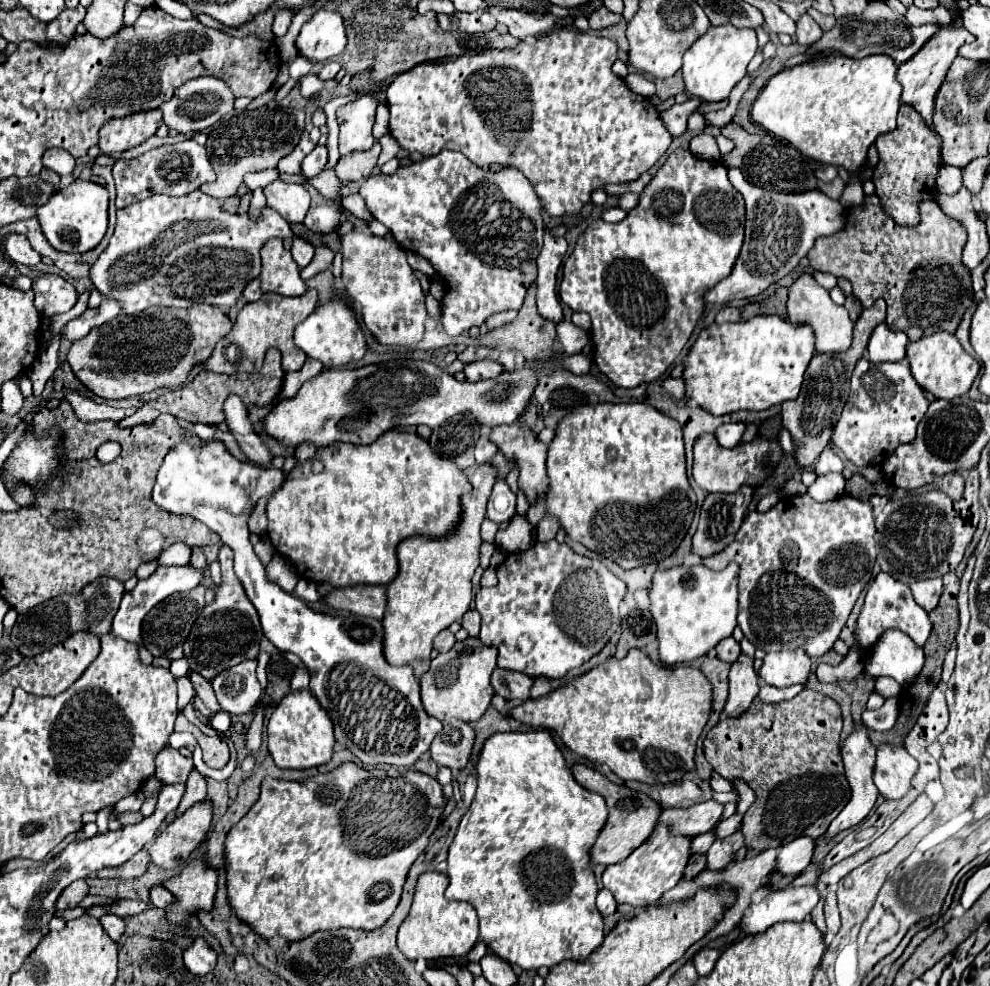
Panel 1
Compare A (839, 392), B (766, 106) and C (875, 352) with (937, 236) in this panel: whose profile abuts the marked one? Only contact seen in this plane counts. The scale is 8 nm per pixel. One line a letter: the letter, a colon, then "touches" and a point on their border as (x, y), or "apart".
A: touches (885, 308)
B: touches (857, 205)
C: touches (897, 330)

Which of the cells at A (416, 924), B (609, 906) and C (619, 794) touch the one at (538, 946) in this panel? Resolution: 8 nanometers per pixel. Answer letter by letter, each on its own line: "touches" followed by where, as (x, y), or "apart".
A: touches (463, 901)
B: touches (596, 905)
C: touches (605, 805)

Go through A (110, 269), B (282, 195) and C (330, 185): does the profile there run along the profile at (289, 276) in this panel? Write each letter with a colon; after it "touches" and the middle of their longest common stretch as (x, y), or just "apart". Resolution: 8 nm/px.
A: touches (260, 252)
B: apart
C: apart

